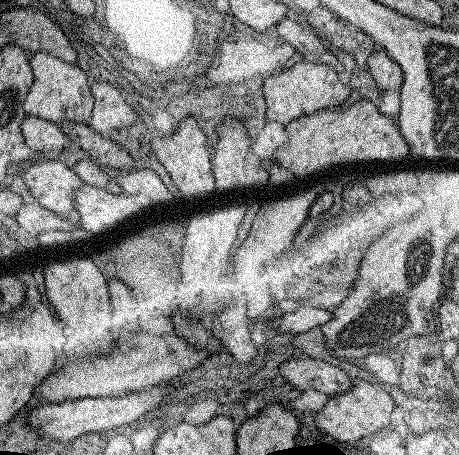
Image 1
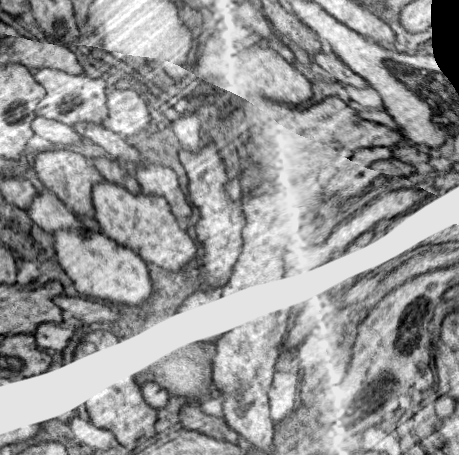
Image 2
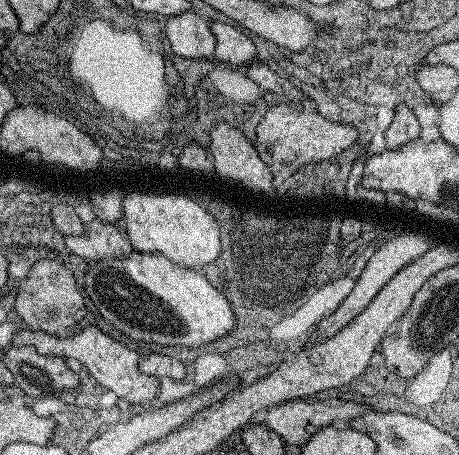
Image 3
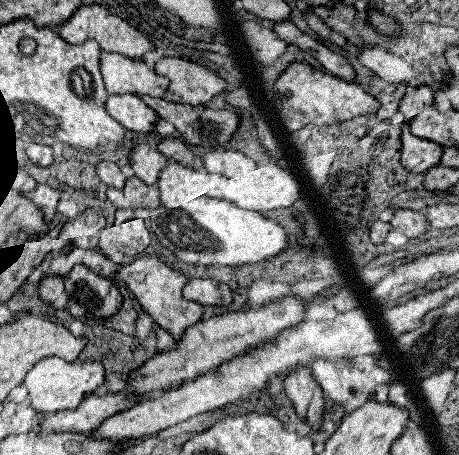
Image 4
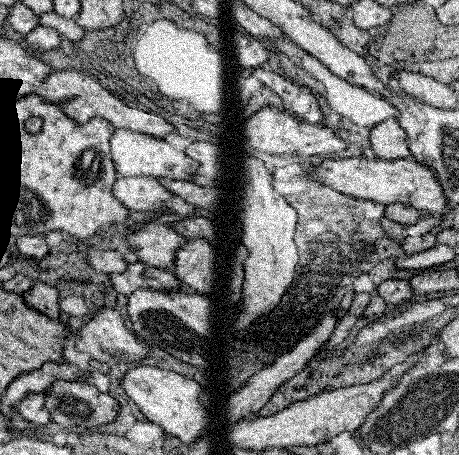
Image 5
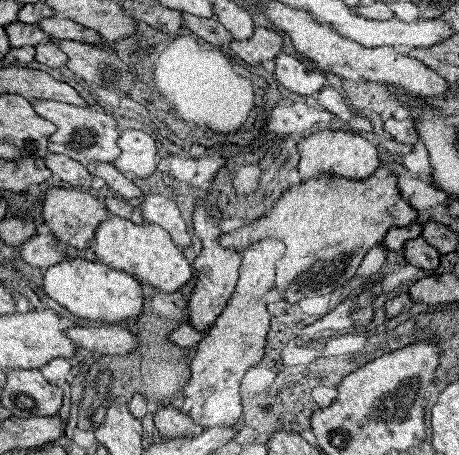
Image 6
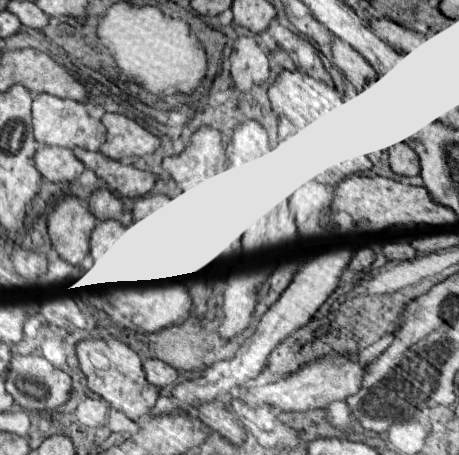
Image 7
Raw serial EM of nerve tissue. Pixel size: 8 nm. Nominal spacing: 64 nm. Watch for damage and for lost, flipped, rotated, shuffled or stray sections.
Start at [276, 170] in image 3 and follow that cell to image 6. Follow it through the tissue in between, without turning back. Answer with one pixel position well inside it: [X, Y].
[346, 154]

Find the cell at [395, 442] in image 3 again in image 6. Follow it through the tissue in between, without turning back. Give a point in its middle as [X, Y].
[289, 452]

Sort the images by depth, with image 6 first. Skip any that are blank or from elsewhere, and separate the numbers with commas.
6, 2, 1, 7, 5, 4, 3

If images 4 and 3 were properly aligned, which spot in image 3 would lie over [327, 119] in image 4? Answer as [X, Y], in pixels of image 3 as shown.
[312, 167]

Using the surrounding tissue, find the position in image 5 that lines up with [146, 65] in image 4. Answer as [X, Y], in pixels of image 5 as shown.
[172, 148]

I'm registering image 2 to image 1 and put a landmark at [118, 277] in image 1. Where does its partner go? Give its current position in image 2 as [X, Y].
[151, 377]

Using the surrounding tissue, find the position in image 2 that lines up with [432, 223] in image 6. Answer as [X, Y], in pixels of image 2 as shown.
[407, 145]

